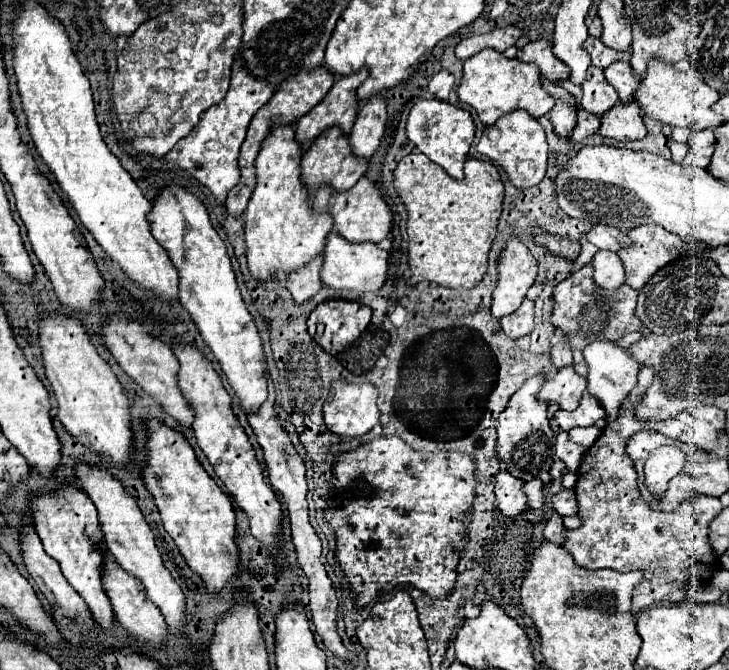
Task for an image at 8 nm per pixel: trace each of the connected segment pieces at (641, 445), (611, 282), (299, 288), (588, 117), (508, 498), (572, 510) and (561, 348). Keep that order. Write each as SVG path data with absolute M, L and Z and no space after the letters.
M642 430L642 432L634 434L630 438L630 442L626 442L626 454L632 458L634 468L638 472L638 488L642 490L644 500L652 498L652 494L644 486L644 462L650 456L652 450L656 450L656 448L660 448L664 444L670 446L670 438L666 438L664 434L658 434L654 430Z
M599 251L594 260L594 282L602 288L618 288L622 286L622 278L624 278L624 266L620 262L620 258L612 251Z
M316 256L296 272L286 274L286 288L290 290L296 304L308 302L322 288L320 266L322 266L322 256Z
M578 110L578 124L570 136L570 144L576 146L580 144L584 138L596 134L600 128L600 118L596 114L590 114L586 110Z
M506 470L496 476L494 494L498 500L498 510L506 518L516 518L518 514L528 512L530 508L528 498L522 492L522 482L518 482L518 478L514 478L512 474L506 474Z
M560 490L554 498L552 498L552 510L558 516L572 516L578 512L578 502L572 490Z
M560 340L560 342L556 342L552 346L550 360L552 360L554 368L564 368L564 366L572 364L572 350L570 350L570 346L568 346L566 340Z

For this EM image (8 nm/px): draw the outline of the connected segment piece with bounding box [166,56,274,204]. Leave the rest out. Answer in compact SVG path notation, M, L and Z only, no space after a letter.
M236 56L232 64L232 80L228 94L206 112L202 112L200 122L192 128L192 132L182 138L168 154L166 160L180 164L182 170L188 170L200 184L208 186L216 200L222 204L228 192L238 184L240 170L238 170L238 152L246 138L248 124L258 108L262 108L274 94L274 84L254 78L246 66L242 66L242 58Z

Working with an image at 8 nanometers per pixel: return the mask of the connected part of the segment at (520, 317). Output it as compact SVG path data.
M526 298L514 314L500 320L500 326L502 326L504 334L512 340L518 340L518 338L530 334L534 330L534 302Z

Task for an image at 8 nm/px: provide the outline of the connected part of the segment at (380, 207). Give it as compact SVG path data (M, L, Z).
M364 176L346 192L330 190L330 214L334 218L334 230L348 242L380 242L390 234L392 212L374 184Z

